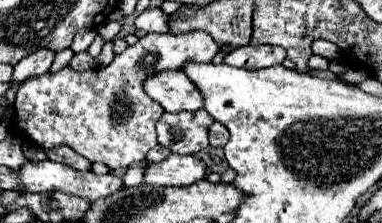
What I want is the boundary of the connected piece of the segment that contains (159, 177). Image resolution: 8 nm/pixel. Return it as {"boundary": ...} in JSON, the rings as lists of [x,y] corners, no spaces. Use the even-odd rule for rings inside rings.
{"boundary":[[[169,154],[163,162],[149,164],[145,182],[153,186],[189,186],[205,178],[205,162],[195,156]]]}

